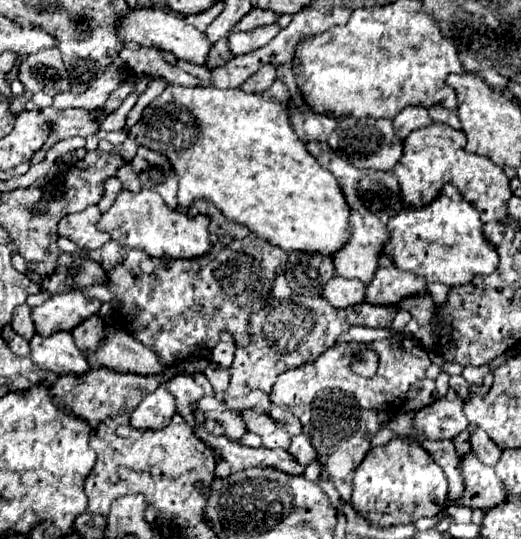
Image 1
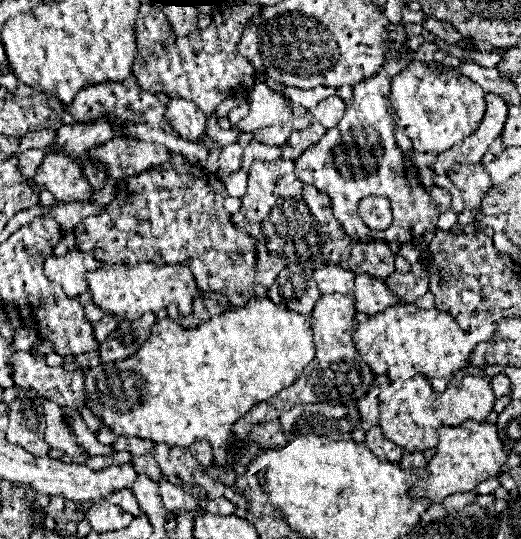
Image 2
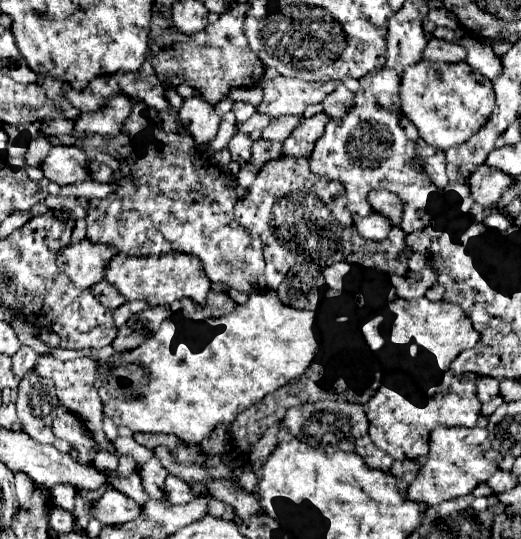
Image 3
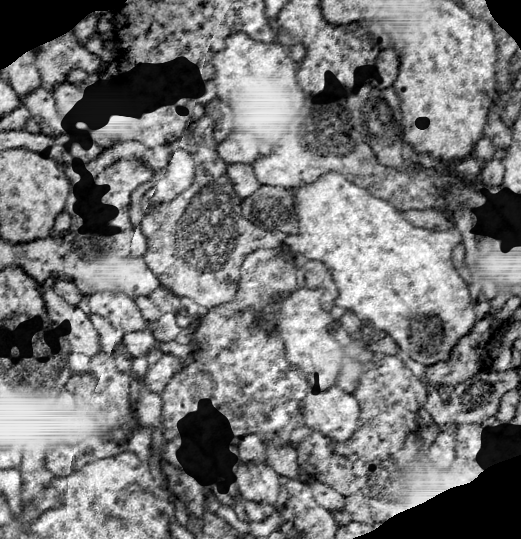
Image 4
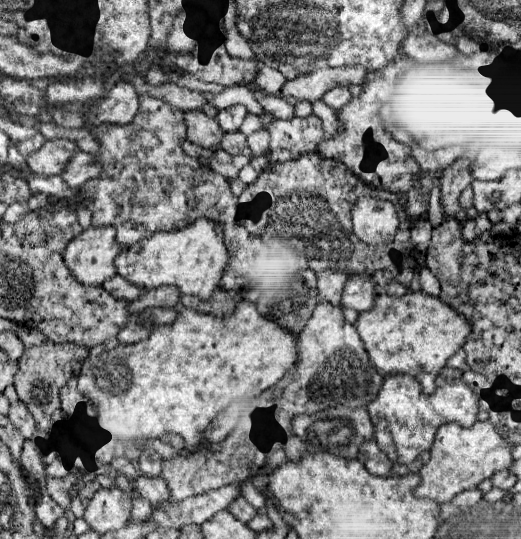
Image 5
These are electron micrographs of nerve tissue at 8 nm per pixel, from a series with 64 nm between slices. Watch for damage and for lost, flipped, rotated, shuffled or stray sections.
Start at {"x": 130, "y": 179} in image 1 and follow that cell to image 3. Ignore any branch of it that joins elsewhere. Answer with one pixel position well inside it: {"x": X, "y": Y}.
{"x": 121, "y": 316}

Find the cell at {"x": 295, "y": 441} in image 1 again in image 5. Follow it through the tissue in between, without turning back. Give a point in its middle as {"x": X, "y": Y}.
{"x": 337, "y": 98}

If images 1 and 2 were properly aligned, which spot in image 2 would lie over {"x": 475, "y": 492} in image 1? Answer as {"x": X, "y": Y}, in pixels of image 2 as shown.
{"x": 514, "y": 116}

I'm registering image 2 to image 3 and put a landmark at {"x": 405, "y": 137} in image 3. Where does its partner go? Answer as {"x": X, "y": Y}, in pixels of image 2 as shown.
{"x": 394, "y": 144}

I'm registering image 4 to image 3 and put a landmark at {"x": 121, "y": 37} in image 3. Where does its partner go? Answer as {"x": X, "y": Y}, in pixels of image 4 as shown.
{"x": 118, "y": 480}

